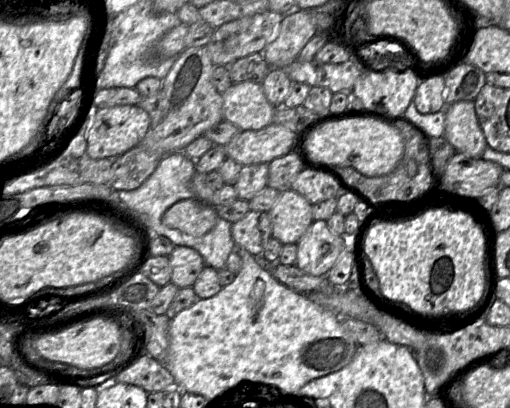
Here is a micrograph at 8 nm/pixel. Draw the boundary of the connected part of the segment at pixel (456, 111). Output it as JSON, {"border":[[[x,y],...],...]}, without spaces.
{"border":[[[474,100],[446,105],[444,135],[455,148],[469,157],[481,158],[488,144],[475,111]]]}

